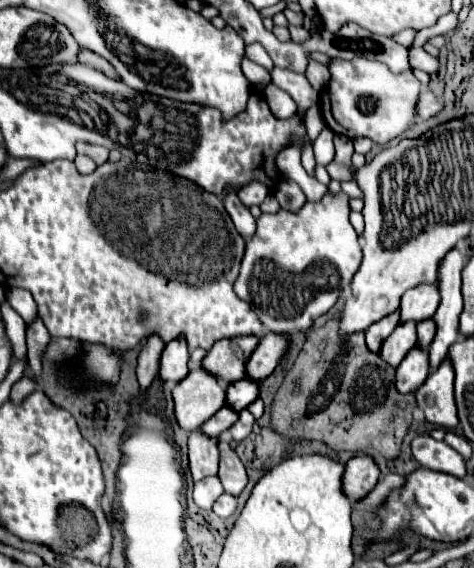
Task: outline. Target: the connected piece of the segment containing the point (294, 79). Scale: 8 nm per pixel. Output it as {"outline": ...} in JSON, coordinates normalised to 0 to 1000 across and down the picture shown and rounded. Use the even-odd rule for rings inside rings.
{"outline":[[[574,121],[574,146],[582,146],[591,157],[616,167],[629,192],[650,192],[671,178],[671,160],[654,150],[654,143],[633,129],[612,129],[603,121]]]}

